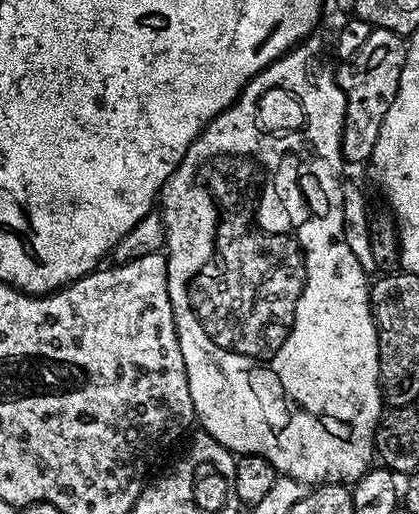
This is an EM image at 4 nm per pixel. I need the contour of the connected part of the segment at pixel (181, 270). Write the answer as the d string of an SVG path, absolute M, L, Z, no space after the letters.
M310 35L305 38L299 45L294 45L288 53L285 53L277 61L273 61L262 71L257 73L251 79L251 83L245 90L237 96L237 102L231 107L223 110L217 118L207 126L204 131L198 135L197 140L191 143L189 150L183 155L183 159L175 167L175 171L165 181L165 186L159 194L159 205L163 210L163 216L166 227L165 246L167 256L167 295L171 295L171 307L175 315L175 327L177 328L177 338L179 347L183 351L183 363L187 371L187 383L191 391L191 403L195 421L198 426L211 439L215 439L223 447L227 447L229 452L234 455L259 455L267 459L277 468L278 474L290 477L296 481L304 481L306 485L313 487L318 483L352 483L358 481L366 471L374 464L375 446L373 444L373 435L377 432L377 426L381 424L383 416L383 394L381 391L381 372L379 371L379 343L377 342L377 328L373 322L373 310L369 303L369 291L371 288L370 278L355 259L355 254L351 252L351 247L347 247L345 238L345 228L343 227L343 180L341 181L341 165L343 158L341 156L341 136L344 133L344 119L346 111L346 94L337 82L337 75L334 66L329 66L325 62L325 45L317 38L317 35Z

